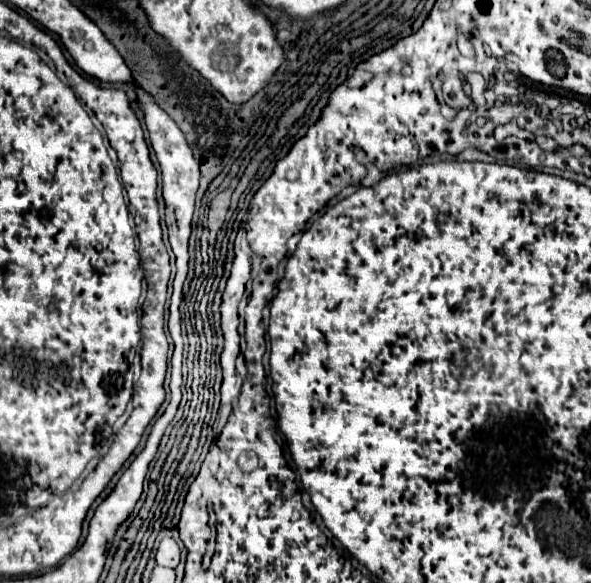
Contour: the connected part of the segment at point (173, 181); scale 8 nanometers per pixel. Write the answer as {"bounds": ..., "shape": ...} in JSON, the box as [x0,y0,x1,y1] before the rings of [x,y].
{"bounds":[137,91,199,237],"shape":[[[143,91],[137,93],[139,103],[145,111],[145,121],[149,129],[149,141],[151,147],[155,149],[157,161],[161,165],[161,177],[163,177],[163,199],[165,199],[165,223],[169,229],[169,237],[189,237],[191,235],[191,217],[195,211],[195,193],[199,189],[199,163],[193,157],[185,135],[181,129],[175,125],[175,121],[161,111],[149,95]]]}

